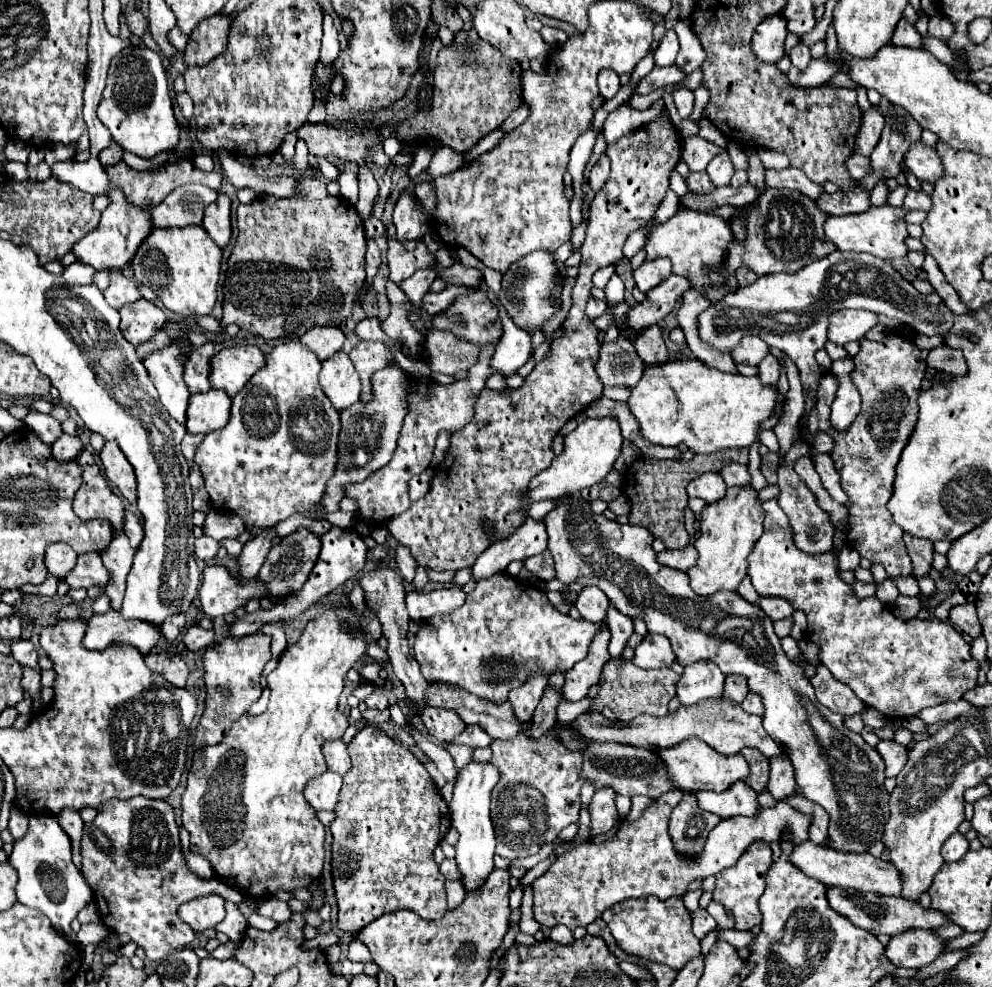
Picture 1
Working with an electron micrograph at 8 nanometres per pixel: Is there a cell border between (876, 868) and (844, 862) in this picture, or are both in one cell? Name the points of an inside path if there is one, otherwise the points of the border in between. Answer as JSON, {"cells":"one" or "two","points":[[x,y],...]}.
{"cells":"one","points":[[860,863]]}

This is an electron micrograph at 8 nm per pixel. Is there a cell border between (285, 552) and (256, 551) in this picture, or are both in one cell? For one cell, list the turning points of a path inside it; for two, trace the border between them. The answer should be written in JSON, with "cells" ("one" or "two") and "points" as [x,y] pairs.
{"cells":"two","points":[[257,578],[258,573],[260,572],[260,569],[262,568],[264,561],[266,560],[267,554],[270,552],[270,549],[273,548],[273,545]]}

